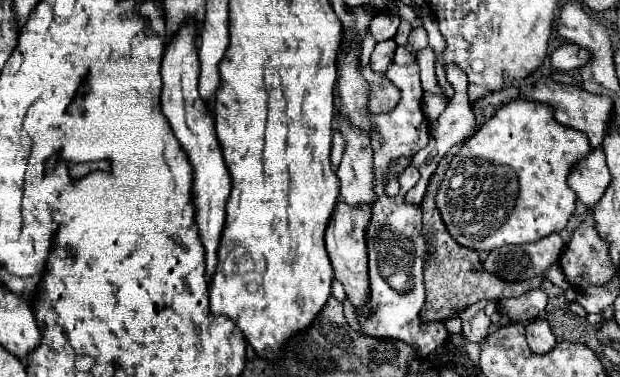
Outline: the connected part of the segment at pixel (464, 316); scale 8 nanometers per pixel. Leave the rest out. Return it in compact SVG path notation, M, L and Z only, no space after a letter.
M482 300L476 304L466 306L466 310L462 310L460 320L462 320L462 332L468 340L474 342L482 342L488 336L488 328L490 328L490 316L492 312L498 308L496 302L490 300Z

